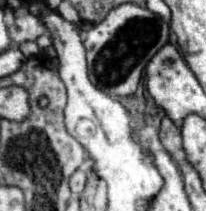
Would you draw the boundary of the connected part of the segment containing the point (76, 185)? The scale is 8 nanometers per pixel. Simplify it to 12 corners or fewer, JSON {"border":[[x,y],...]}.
{"border":[[76,170],[70,178],[70,190],[82,194],[86,172]]}

